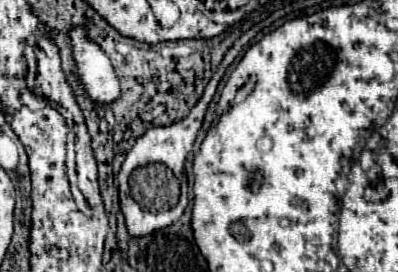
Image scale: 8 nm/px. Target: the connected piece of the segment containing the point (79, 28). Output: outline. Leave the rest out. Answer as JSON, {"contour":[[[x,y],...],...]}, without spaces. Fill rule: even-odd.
{"contour":[[[73,25],[69,31],[69,43],[73,47],[75,71],[79,83],[95,105],[109,105],[119,99],[119,79],[105,51],[87,37],[83,25]]]}

